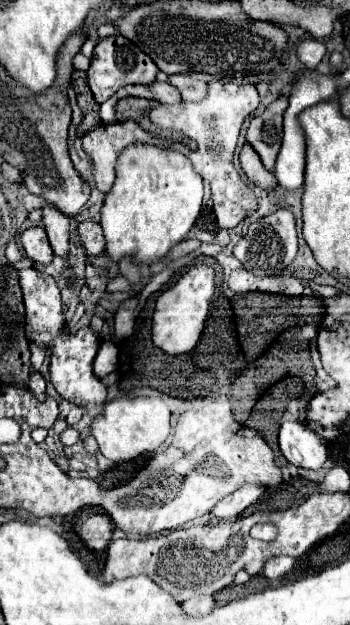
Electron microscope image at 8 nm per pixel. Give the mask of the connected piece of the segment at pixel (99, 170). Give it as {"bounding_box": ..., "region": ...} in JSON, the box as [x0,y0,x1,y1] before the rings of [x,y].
{"bounding_box":[82,122,180,192],"region":[[[124,122],[116,126],[100,124],[98,128],[94,128],[82,138],[82,146],[92,158],[96,186],[102,192],[110,192],[114,178],[116,178],[116,160],[122,154],[122,150],[132,144],[152,144],[152,146],[172,148],[180,152],[178,142],[172,142],[170,146],[170,142],[166,144],[164,140],[150,136],[146,130],[142,130],[134,122]]]}

